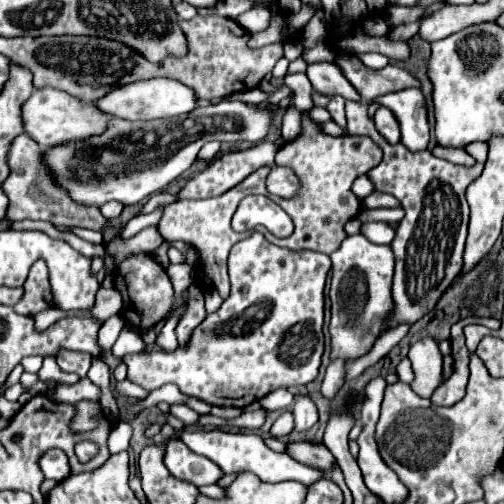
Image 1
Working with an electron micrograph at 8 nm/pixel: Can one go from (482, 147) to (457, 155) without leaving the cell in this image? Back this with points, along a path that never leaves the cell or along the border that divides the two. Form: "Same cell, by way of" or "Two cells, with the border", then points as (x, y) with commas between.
Two cells, with the border (465, 148), (466, 152), (468, 152), (468, 154), (472, 156), (472, 158), (474, 158), (475, 162)

